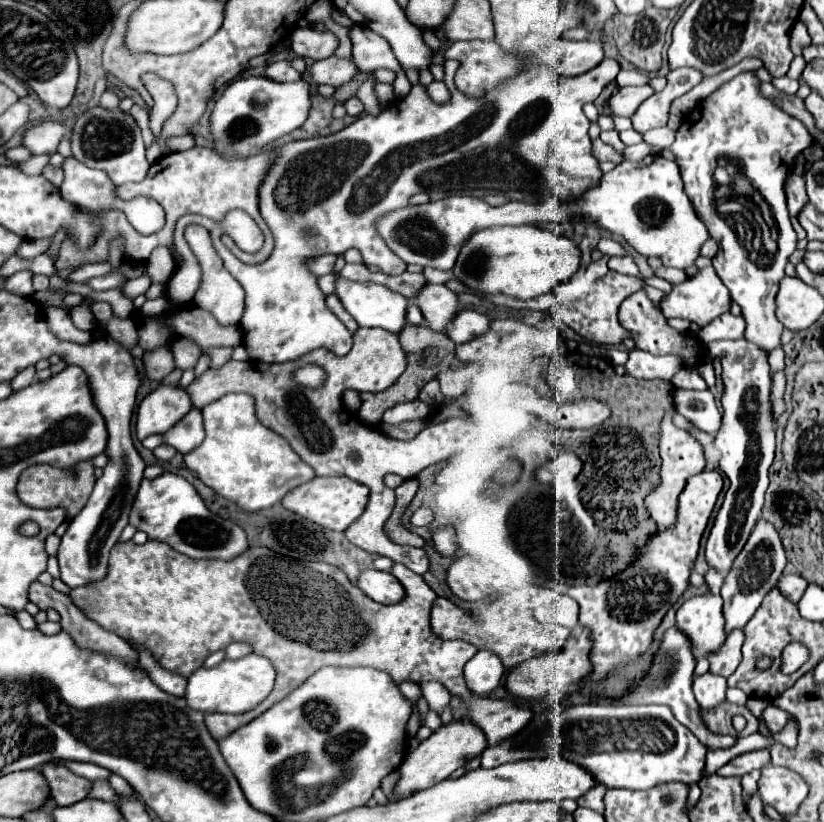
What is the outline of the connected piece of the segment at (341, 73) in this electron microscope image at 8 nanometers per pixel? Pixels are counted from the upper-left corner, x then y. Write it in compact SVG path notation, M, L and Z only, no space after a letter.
M330 56L326 60L314 62L314 66L310 68L310 74L312 74L312 80L318 84L330 84L340 88L342 84L352 82L360 74L360 70L352 58Z

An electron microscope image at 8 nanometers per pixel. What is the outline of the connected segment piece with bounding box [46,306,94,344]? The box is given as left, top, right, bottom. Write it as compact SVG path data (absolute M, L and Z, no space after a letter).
M50 306L46 310L46 322L54 322L54 324L50 324L50 332L54 332L60 340L78 342L78 344L90 344L94 340L94 332L90 332L90 330L78 330L70 322L66 310Z

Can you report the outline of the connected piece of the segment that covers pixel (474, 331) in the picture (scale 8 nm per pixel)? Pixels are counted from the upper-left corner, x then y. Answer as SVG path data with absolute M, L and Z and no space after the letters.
M460 310L456 314L458 316L454 316L450 320L450 324L446 326L448 338L454 340L456 344L468 342L468 340L472 340L472 338L476 338L488 330L488 324L490 324L488 316L474 312L474 310Z

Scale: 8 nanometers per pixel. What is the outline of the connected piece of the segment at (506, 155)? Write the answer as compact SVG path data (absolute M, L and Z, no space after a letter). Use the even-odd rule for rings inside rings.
M604 58L598 68L582 76L558 76L556 72L532 66L524 70L520 76L510 80L506 88L498 88L498 92L488 92L486 100L466 100L456 86L454 77L458 70L456 60L446 60L444 64L446 76L444 84L452 92L452 98L444 104L434 100L424 100L422 84L412 86L410 94L402 100L390 104L382 114L360 116L356 122L346 126L344 130L330 136L316 136L310 140L296 140L274 146L274 158L264 174L264 180L258 188L258 206L264 222L270 226L276 246L270 258L264 264L248 266L239 261L221 241L222 232L218 223L202 218L202 216L182 216L174 230L174 246L180 254L180 264L168 282L168 298L178 300L182 304L194 298L198 290L202 270L198 268L198 260L188 248L184 240L184 228L188 224L204 226L212 239L214 248L224 260L226 270L240 282L246 292L246 308L242 316L242 332L244 332L244 348L252 360L264 363L282 363L294 360L314 348L328 348L334 354L346 354L352 348L352 334L348 328L326 308L324 292L316 284L316 276L304 268L308 258L316 258L322 254L344 254L348 248L358 248L368 266L380 268L384 274L402 274L406 272L406 262L400 256L386 248L384 240L374 232L374 220L384 212L394 208L402 208L408 204L408 198L418 192L468 192L474 188L484 190L524 190L534 194L540 202L546 198L558 198L566 204L572 204L590 188L600 184L602 170L598 160L592 156L588 126L590 120L584 116L582 106L586 102L594 102L606 84L614 82L620 66L616 60ZM314 228L314 236L306 238L304 230Z

